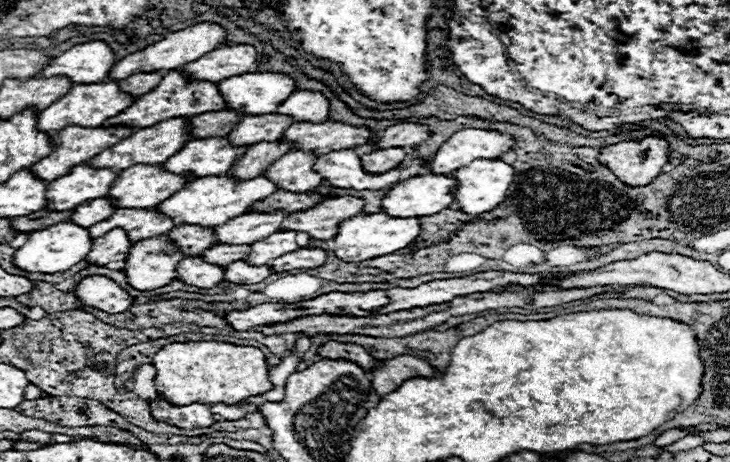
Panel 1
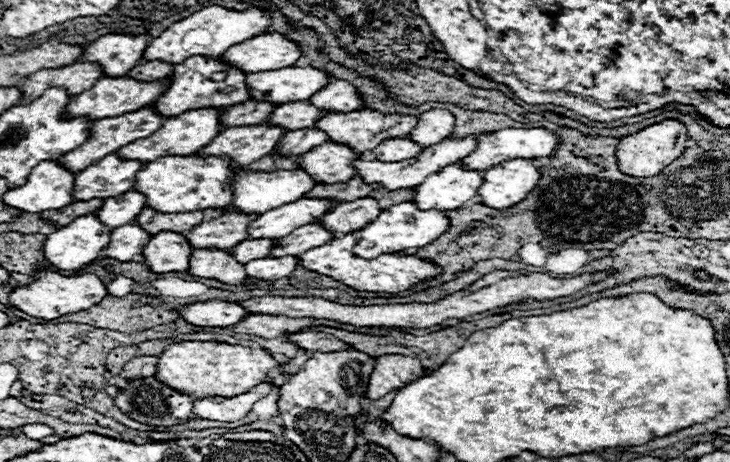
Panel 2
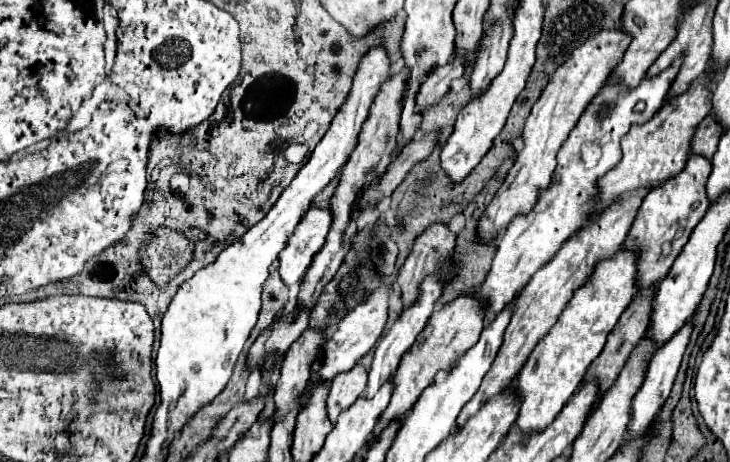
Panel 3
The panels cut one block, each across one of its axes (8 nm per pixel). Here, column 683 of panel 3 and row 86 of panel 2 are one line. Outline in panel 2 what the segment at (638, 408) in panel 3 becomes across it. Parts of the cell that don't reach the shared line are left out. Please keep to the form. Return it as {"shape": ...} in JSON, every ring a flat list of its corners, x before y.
{"shape":[[334,80,324,90,316,92,310,102,322,110,358,110,364,106,364,100,358,94,358,88,346,80]]}

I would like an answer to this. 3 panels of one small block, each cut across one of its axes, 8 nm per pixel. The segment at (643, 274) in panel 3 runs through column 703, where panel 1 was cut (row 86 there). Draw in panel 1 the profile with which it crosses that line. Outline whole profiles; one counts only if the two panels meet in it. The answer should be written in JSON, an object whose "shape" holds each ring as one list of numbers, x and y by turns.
{"shape":[[168,70,166,76,162,78,160,86,156,86,152,92,144,94,144,98,138,98,128,110,118,114,116,118,108,118,104,126,118,126,118,124,128,124,134,128,146,128,152,124,158,124,168,118,176,116,192,116,192,114,202,114,204,110,220,110,226,108,226,102,222,94,218,92,216,82,188,82,180,70]]}

